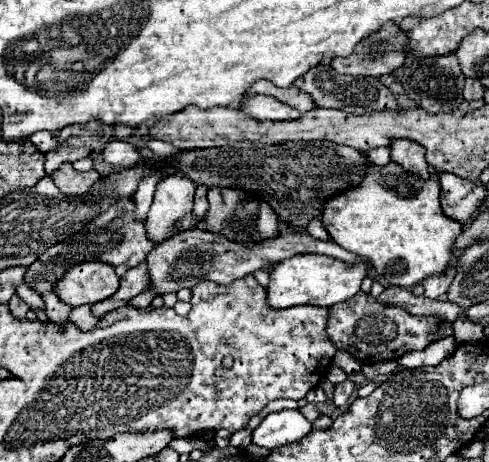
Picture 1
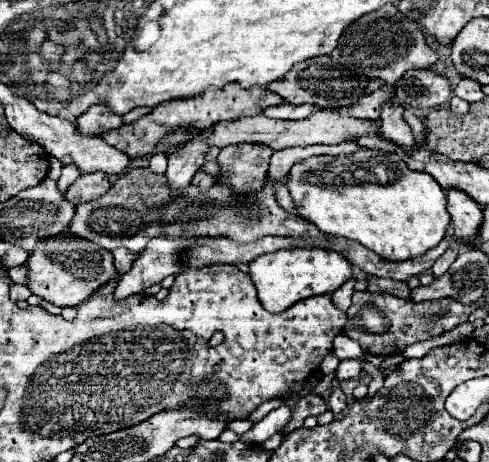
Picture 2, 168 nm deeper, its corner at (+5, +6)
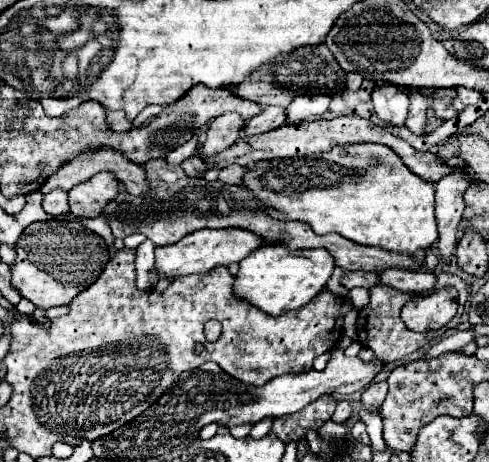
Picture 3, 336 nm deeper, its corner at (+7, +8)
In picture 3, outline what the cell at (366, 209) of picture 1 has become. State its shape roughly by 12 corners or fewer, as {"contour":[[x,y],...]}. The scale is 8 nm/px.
{"contour":[[383,144],[257,162],[241,186],[315,234],[409,256],[433,184]]}

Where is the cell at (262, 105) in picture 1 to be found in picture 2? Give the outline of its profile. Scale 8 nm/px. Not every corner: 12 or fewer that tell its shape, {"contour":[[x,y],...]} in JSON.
{"contour":[[281,104],[263,110],[267,118],[301,120],[313,104]]}

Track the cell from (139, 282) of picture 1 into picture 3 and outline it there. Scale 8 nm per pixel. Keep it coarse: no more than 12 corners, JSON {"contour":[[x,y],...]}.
{"contour":[[243,228],[197,230],[155,248],[159,274],[239,262],[267,244]]}

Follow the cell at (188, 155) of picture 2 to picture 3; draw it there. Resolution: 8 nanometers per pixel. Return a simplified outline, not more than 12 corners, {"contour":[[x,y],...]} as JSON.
{"contour":[[237,112],[217,116],[199,146],[203,156],[239,140],[247,122]]}

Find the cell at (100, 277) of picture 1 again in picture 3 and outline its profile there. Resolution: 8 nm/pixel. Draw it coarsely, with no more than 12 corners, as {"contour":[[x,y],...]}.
{"contour":[[79,220],[15,244],[11,286],[37,308],[91,286],[109,246]]}

